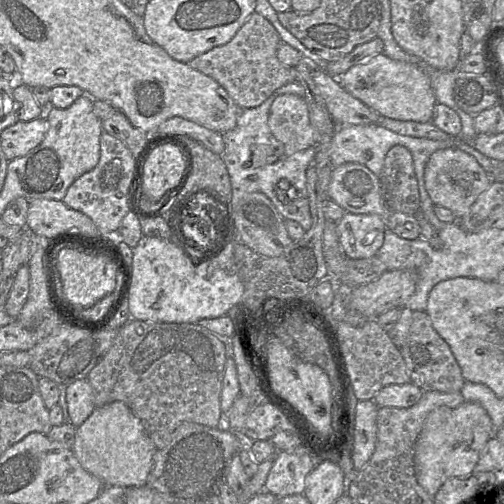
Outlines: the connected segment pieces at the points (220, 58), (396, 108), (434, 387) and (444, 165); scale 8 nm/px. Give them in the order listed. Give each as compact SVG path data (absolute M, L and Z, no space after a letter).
M254 11L229 42L196 56L187 64L214 79L240 108L257 107L277 89L296 81L296 69L283 65L277 58L280 42L274 26Z
M380 53L352 66L341 77L333 78L338 79L346 91L384 118L420 123L432 121L437 100L429 76L415 64L394 60Z
M413 311L409 334L400 351L409 371L411 383L415 384L423 392L452 393L461 391L466 382L461 368L450 346L434 329L426 311Z
M450 147L437 150L429 157L424 171L424 183L433 204L451 210L459 220L469 211L478 196L491 185L492 179L474 156Z

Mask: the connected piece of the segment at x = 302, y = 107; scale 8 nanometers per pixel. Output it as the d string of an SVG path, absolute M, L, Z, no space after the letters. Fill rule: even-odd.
M282 94L276 97L269 111L268 125L273 136L283 144L287 156L321 143L320 133L310 122L305 99L295 94Z

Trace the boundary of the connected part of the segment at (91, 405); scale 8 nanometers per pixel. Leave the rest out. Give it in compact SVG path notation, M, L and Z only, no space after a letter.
M83 378L68 384L66 401L70 422L74 427L80 426L96 407L89 380Z

